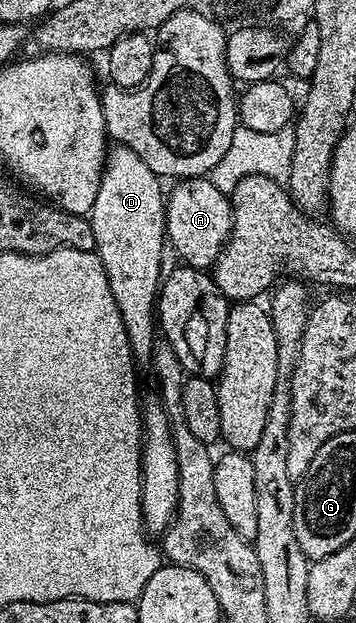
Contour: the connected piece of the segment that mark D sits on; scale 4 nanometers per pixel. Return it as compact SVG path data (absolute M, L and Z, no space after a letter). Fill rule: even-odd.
M116 145L110 151L109 157L103 167L103 175L101 176L101 188L97 188L97 200L93 200L93 208L89 215L89 221L93 228L93 240L95 241L94 253L99 255L101 264L105 268L105 276L109 280L109 288L113 292L113 300L117 300L117 308L121 312L121 320L125 326L125 336L128 337L129 348L131 355L136 360L150 359L151 355L155 353L157 345L157 299L159 296L159 288L161 285L161 275L163 270L163 246L165 250L165 235L167 232L167 204L165 201L165 186L158 174L153 172L153 168L149 168L149 164L145 164L145 160L141 160L141 156L137 156L137 152L133 152L133 148L128 146Z

